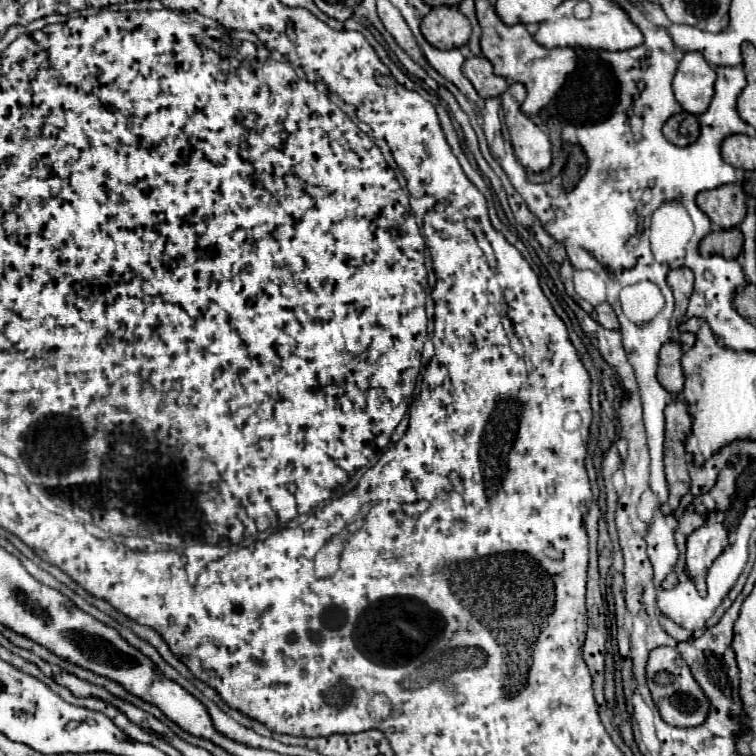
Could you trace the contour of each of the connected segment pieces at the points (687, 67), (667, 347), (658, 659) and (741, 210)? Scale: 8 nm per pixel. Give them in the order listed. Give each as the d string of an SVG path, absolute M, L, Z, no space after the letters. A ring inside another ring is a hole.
M685 53L673 79L675 99L687 113L701 115L711 103L715 71L701 53Z
M667 341L659 351L657 379L671 393L679 393L683 389L681 355L683 355L683 349L681 349L681 343L677 341Z
M657 647L651 651L647 661L647 685L665 723L673 727L697 727L707 719L711 701L697 685L695 677L689 671L689 665L681 659L681 655L675 649Z
M737 183L701 191L697 205L721 229L737 227L745 219L745 193Z

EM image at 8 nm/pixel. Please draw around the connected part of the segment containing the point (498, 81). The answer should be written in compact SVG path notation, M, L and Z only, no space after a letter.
M471 57L463 65L465 77L473 83L475 91L487 99L487 97L499 97L507 89L507 81L493 73L493 65L487 57Z

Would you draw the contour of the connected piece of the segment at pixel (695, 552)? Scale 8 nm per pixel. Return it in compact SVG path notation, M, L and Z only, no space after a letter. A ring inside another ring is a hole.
M709 513L705 525L695 529L687 537L687 571L701 597L707 595L705 587L707 571L727 545L729 545L727 529L723 527L723 523L717 521L715 513Z

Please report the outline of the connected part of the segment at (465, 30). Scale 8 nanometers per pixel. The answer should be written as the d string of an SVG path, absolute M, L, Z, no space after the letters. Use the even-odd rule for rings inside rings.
M433 7L421 23L423 37L437 49L457 49L469 41L469 19L457 7Z

